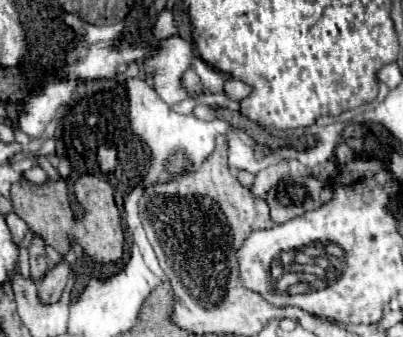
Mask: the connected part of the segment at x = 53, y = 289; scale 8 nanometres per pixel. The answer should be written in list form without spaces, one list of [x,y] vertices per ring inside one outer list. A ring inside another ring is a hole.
[[[60,262],[48,270],[42,282],[38,282],[38,298],[42,300],[42,304],[54,304],[60,300],[64,286],[66,286],[68,272],[70,272],[70,266]]]

